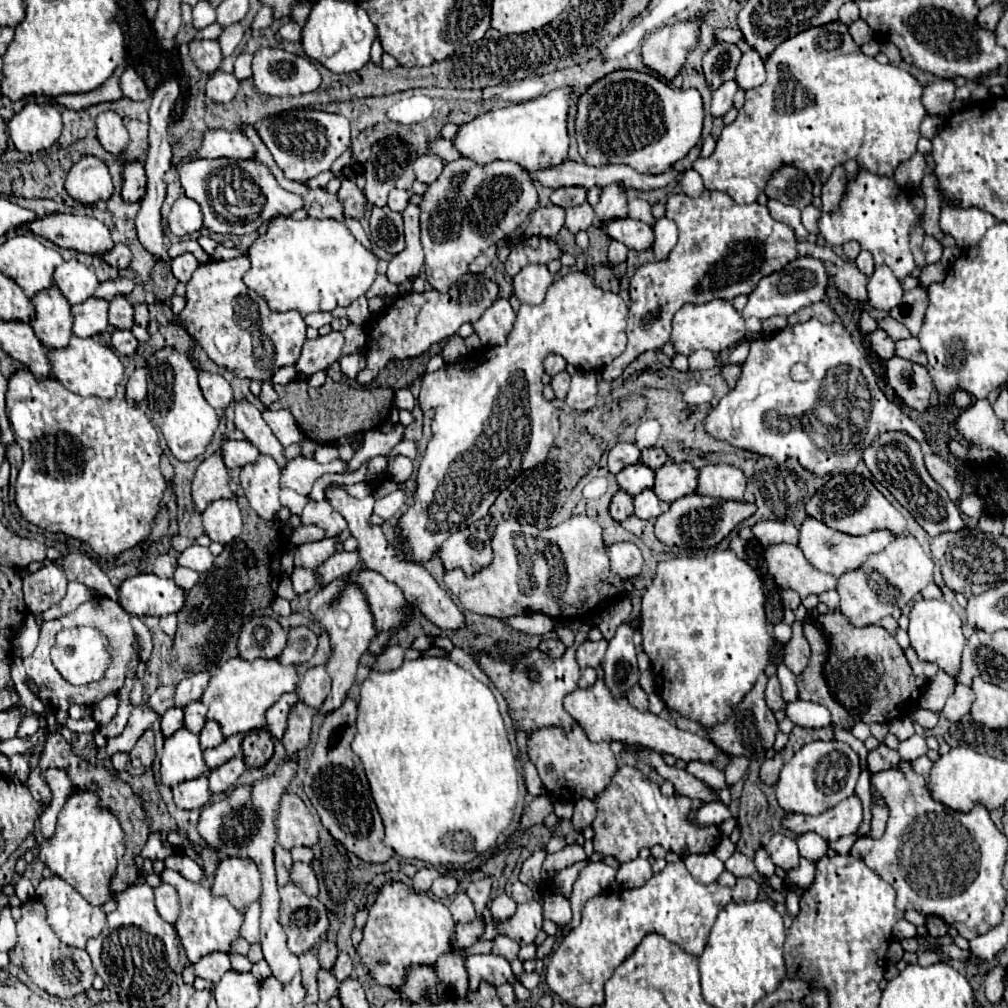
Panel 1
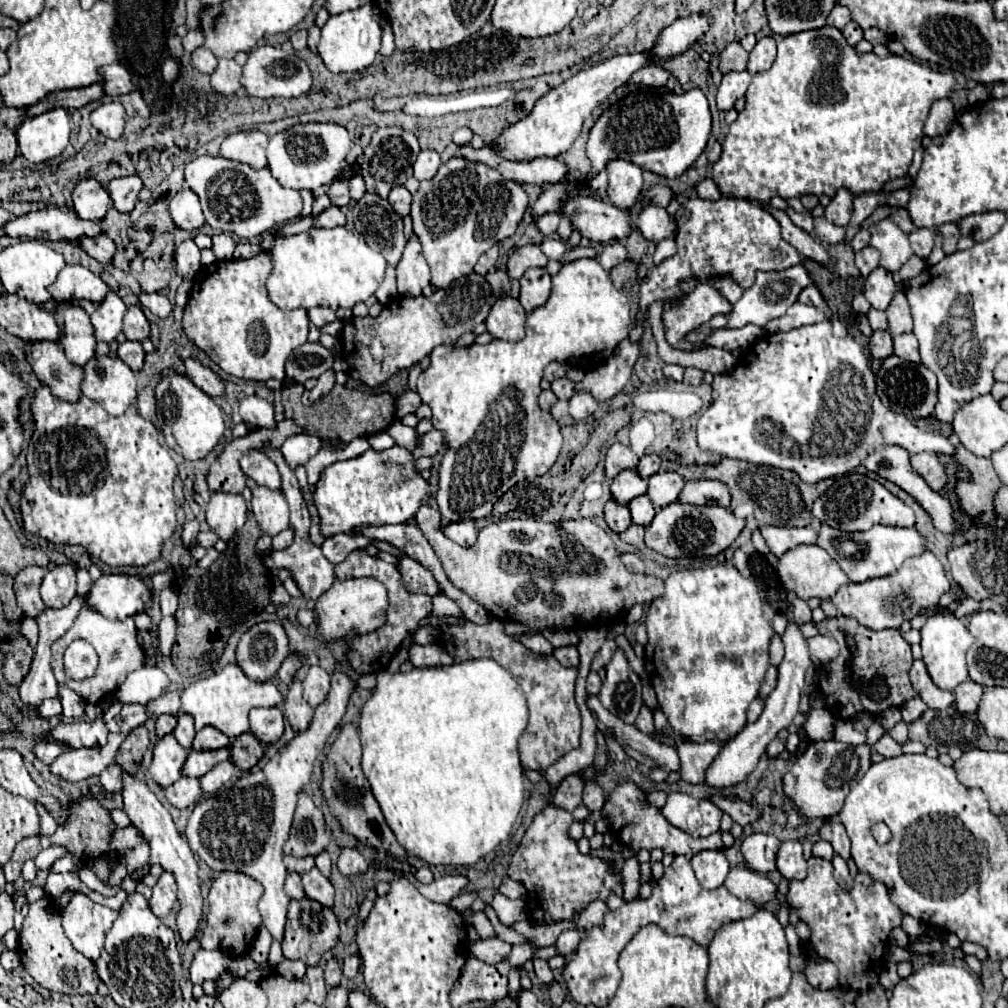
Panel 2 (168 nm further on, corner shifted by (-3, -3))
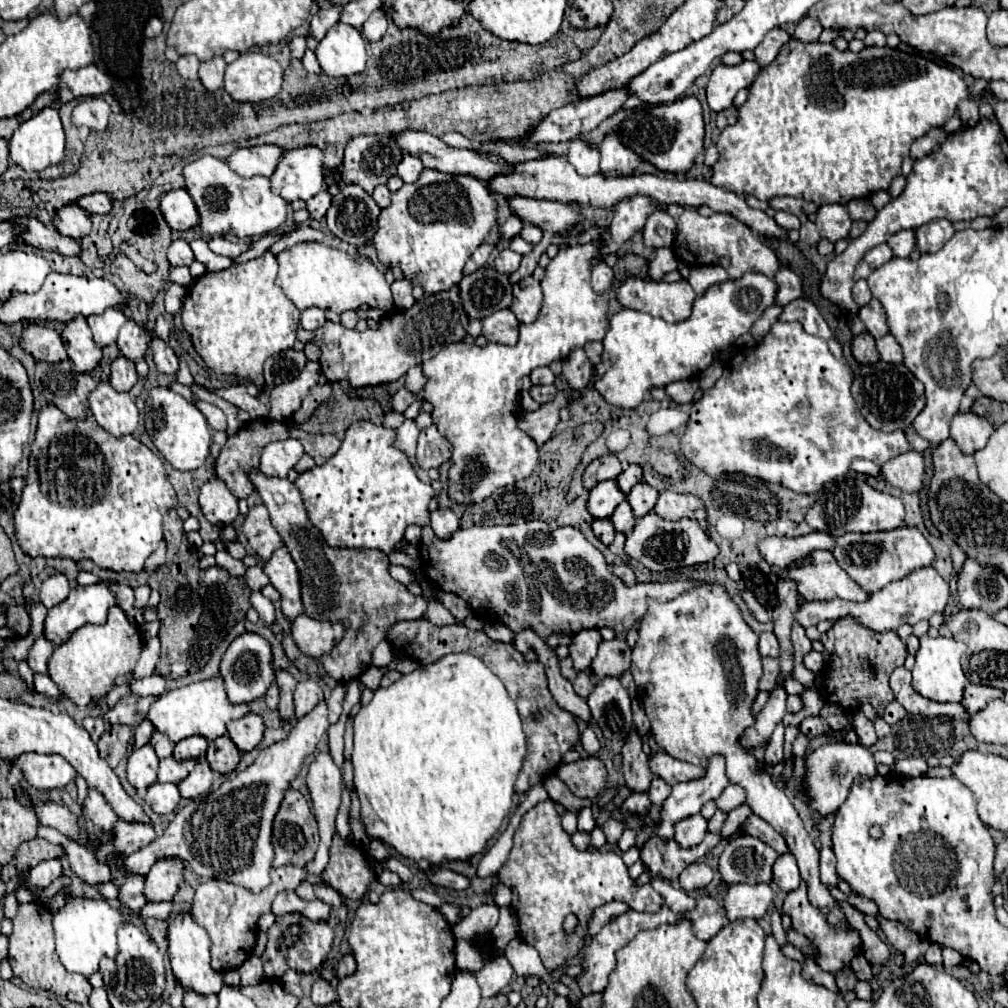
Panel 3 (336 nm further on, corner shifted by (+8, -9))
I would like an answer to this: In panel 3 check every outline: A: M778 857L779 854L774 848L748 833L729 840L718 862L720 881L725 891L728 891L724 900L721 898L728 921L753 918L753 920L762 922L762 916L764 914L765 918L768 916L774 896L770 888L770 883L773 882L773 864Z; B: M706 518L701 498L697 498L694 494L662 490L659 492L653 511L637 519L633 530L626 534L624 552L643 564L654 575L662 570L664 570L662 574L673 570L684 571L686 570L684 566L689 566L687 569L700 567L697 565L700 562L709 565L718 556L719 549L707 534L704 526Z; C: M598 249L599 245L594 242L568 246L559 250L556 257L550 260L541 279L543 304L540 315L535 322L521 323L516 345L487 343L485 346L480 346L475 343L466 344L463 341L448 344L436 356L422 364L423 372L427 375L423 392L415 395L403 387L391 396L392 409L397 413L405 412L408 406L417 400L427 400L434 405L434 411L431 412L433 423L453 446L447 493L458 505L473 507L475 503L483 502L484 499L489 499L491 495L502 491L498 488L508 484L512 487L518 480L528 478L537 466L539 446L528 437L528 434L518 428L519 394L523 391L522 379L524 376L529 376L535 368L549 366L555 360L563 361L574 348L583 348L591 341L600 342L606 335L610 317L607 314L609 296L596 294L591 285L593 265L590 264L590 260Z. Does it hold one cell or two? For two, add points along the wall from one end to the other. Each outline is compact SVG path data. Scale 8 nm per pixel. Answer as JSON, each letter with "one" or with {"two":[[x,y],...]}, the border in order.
{"A":{"two":[[769,883],[731,883],[724,886]]},"B":{"two":[[652,511],[666,519],[675,520],[687,517],[703,524]]},"C":"one"}

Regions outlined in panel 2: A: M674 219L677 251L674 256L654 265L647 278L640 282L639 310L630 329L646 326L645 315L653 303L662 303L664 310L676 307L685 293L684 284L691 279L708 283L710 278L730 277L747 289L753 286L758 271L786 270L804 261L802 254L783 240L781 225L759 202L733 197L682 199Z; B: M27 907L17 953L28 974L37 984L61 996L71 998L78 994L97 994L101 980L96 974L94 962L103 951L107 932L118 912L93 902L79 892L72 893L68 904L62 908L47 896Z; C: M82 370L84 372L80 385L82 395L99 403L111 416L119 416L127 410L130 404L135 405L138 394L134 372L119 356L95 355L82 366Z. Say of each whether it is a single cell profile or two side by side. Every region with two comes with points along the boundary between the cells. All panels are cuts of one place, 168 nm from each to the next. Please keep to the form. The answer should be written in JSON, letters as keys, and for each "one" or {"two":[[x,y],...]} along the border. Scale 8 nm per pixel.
{"A":"one","B":{"two":[[61,908],[59,911],[64,935],[77,951],[93,962]]},"C":"one"}

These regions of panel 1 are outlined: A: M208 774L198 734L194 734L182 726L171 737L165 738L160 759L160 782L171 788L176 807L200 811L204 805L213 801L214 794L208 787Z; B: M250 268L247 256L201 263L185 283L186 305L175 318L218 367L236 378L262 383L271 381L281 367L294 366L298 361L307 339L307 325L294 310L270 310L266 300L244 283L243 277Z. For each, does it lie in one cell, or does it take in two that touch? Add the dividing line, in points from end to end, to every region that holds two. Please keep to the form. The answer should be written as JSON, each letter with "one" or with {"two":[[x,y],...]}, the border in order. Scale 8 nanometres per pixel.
{"A":{"two":[[206,776],[196,776],[170,787]]},"B":"one"}

